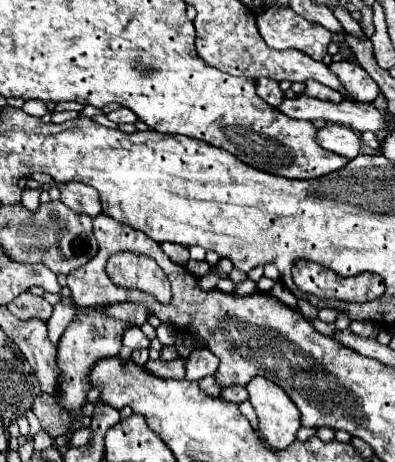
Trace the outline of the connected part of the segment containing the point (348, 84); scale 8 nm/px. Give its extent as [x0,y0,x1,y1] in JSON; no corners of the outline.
[329,61,379,101]

